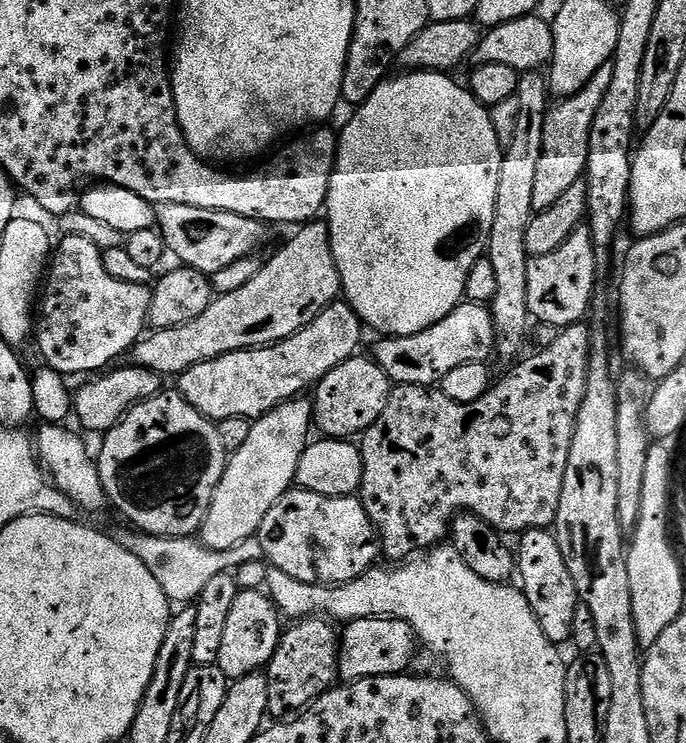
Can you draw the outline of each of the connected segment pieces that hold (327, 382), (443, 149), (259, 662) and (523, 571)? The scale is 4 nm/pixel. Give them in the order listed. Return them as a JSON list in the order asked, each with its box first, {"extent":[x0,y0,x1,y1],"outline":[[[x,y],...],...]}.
[{"extent":[311,355,393,440],"outline":[[[371,355],[351,356],[346,362],[334,366],[334,370],[323,376],[314,389],[311,401],[315,431],[330,440],[359,437],[382,418],[382,410],[386,410],[386,402],[390,402],[393,387],[386,370],[382,370]]]},{"extent":[326,70,504,337],"outline":[[[408,70],[400,75],[404,76],[385,78],[367,102],[353,111],[356,113],[349,118],[348,125],[339,129],[336,165],[330,178],[326,205],[328,237],[340,275],[343,299],[356,311],[361,325],[368,327],[369,324],[374,331],[380,332],[376,334],[381,337],[418,334],[434,326],[434,322],[442,322],[442,318],[446,318],[446,314],[450,314],[465,299],[466,278],[470,278],[474,262],[488,250],[490,230],[494,226],[494,198],[498,198],[498,174],[502,171],[504,157],[502,141],[492,125],[491,111],[478,103],[465,85],[463,88],[458,81],[451,80],[451,75],[443,72]]]},{"extent":[218,590,282,681],"outline":[[[241,590],[238,598],[234,598],[234,606],[226,621],[226,631],[222,633],[222,650],[218,650],[218,667],[222,670],[222,674],[228,676],[229,681],[267,669],[268,663],[274,658],[274,650],[278,650],[278,642],[282,635],[280,619],[282,619],[280,609],[272,601],[271,595],[265,594],[263,591],[246,592]]]},{"extent":[514,528,581,645],"outline":[[[531,528],[519,540],[520,549],[517,547],[514,552],[519,587],[526,602],[530,602],[530,610],[534,610],[534,618],[538,618],[538,626],[542,626],[542,634],[554,645],[567,645],[572,639],[574,610],[581,602],[574,578],[570,578],[570,570],[566,567],[566,558],[562,558],[562,546],[558,546],[555,531],[547,528]]]}]

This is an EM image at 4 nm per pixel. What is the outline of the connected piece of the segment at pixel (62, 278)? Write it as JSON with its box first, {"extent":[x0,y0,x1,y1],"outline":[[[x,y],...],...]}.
{"extent":[34,235,152,378],"outline":[[[65,235],[63,239],[61,244],[59,241],[55,245],[46,269],[42,295],[38,300],[38,319],[34,324],[34,344],[40,347],[40,356],[47,367],[53,368],[65,378],[83,377],[107,369],[116,362],[111,360],[118,359],[123,352],[124,355],[131,353],[137,340],[145,335],[149,327],[148,311],[152,290],[149,285],[122,282],[106,274],[106,266],[102,266],[102,249],[94,246],[90,238]]]}

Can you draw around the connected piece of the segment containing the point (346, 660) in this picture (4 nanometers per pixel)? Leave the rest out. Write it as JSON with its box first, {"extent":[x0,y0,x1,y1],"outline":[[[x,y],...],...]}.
{"extent":[338,616,418,682],"outline":[[[386,616],[358,618],[343,625],[338,654],[338,676],[341,681],[351,682],[378,678],[379,676],[398,676],[409,671],[412,655],[418,649],[418,641],[412,627],[401,620],[390,620]]]}

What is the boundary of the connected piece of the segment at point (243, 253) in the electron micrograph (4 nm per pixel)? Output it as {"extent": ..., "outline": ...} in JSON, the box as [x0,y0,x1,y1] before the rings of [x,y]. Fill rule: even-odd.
{"extent":[156,204,265,274],"outline":[[[162,204],[156,209],[156,227],[164,236],[169,253],[177,256],[179,263],[186,268],[193,268],[205,274],[218,270],[226,270],[233,262],[253,255],[256,247],[264,240],[265,225],[252,216],[243,216],[222,210],[202,210],[198,206],[182,206],[181,204]]]}

